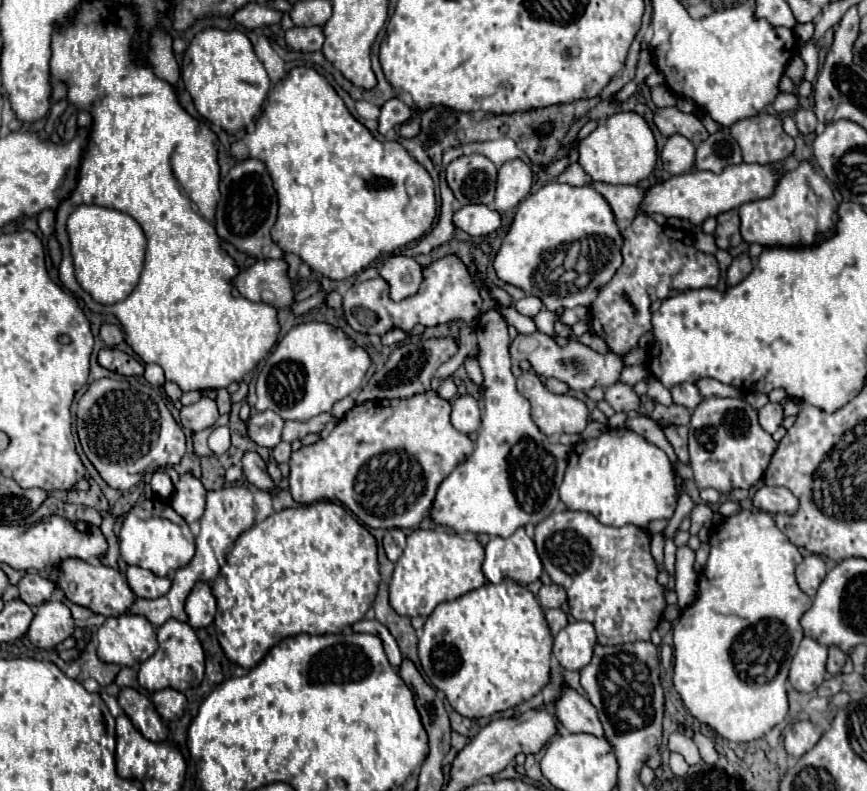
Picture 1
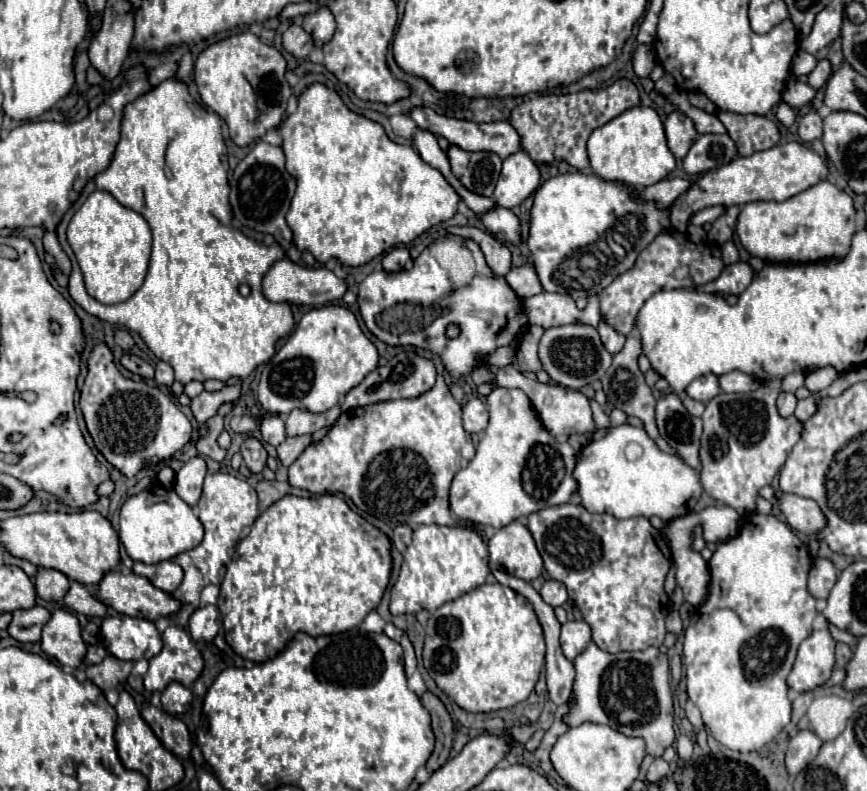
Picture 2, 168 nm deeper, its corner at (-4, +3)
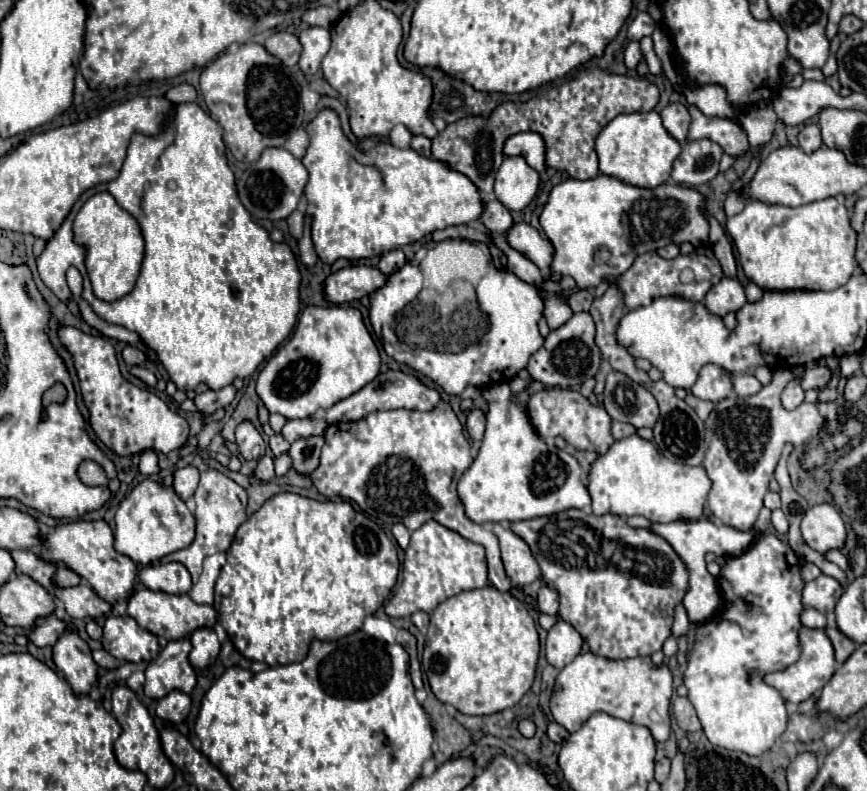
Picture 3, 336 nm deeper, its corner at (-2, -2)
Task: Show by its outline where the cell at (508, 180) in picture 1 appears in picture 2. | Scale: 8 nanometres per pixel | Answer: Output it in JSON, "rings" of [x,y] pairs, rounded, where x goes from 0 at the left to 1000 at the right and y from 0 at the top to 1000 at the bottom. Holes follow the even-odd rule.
{"rings":[[[597,191],[581,201],[581,211],[577,217],[574,234],[570,239],[572,259],[577,262],[595,262],[623,234],[623,219],[618,206],[604,193]]]}

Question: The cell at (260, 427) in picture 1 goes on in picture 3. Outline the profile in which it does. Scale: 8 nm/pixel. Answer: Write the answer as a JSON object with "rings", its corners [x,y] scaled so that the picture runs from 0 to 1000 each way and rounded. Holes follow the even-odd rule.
{"rings":[[[316,549],[314,554],[311,554],[311,566],[314,566],[314,571],[316,571],[316,576],[323,576],[323,574],[328,574],[332,566],[334,566],[334,561],[325,554],[325,549]]]}

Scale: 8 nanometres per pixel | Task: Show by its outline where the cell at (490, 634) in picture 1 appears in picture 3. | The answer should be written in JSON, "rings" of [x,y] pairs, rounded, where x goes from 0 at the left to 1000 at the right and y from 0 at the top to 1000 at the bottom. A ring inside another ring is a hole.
{"rings":[[[554,743],[554,746],[537,746],[521,756],[514,756],[496,779],[489,829],[487,829],[487,847],[491,847],[494,862],[503,882],[512,890],[521,890],[533,903],[558,905],[570,903],[584,895],[595,893],[600,882],[611,872],[616,862],[618,837],[621,837],[623,812],[616,781],[611,779],[604,761],[588,751],[579,751],[572,743]]]}

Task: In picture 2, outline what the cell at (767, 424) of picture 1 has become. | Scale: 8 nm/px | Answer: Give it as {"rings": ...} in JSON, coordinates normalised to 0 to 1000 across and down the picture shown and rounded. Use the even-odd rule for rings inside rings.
{"rings":[[[900,497],[897,507],[895,507],[895,515],[897,515],[897,522],[902,527],[911,527],[916,522],[916,517],[918,517],[916,497]]]}

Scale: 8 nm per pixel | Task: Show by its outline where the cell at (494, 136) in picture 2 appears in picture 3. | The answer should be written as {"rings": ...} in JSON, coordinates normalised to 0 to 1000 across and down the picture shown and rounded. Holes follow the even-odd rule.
{"rings":[[[600,167],[586,174],[581,182],[581,195],[584,197],[604,197],[607,205],[618,215],[627,217],[630,215],[630,182],[625,169],[621,167]]]}

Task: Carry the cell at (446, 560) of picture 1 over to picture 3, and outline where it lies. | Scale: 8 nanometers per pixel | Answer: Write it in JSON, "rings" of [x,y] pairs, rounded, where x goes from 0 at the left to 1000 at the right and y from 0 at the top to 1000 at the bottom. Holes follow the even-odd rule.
{"rings":[[[494,657],[482,670],[475,673],[473,690],[466,703],[464,738],[461,743],[457,743],[452,759],[445,761],[445,776],[452,781],[473,779],[482,771],[496,776],[514,756],[526,753],[528,748],[535,746],[558,743],[561,736],[563,736],[563,718],[561,718],[558,690],[533,680],[528,673],[517,670],[503,657]]]}

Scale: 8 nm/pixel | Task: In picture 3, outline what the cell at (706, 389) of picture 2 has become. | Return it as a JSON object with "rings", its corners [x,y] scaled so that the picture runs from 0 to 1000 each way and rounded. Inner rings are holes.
{"rings":[[[814,460],[807,473],[803,485],[796,491],[798,498],[807,506],[819,506],[819,508],[830,508],[844,498],[844,475],[826,460]]]}

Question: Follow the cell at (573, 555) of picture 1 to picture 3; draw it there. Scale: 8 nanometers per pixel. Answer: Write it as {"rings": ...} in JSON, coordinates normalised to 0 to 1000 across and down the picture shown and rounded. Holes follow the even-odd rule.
{"rings":[[[671,645],[591,660],[588,670],[611,690],[623,713],[625,733],[646,753],[646,781],[669,799],[683,827],[722,834],[764,822],[764,814],[775,802],[777,769],[794,748],[794,718],[766,680],[745,668],[729,668],[715,652],[685,652]]]}

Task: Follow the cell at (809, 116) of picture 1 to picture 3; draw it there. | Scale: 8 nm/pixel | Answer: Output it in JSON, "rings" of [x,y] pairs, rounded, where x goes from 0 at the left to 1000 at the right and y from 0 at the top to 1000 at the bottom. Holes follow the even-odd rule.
{"rings":[[[932,157],[927,159],[927,164],[920,169],[920,180],[923,180],[923,187],[927,192],[939,192],[948,185],[948,172],[946,172],[946,162],[941,157]]]}

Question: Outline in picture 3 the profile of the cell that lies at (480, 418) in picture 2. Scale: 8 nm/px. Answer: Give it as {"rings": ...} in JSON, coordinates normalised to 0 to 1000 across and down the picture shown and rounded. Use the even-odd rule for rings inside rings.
{"rings":[[[544,516],[540,521],[540,531],[537,531],[537,544],[544,551],[544,556],[556,556],[558,541],[561,541],[561,523],[551,516]]]}

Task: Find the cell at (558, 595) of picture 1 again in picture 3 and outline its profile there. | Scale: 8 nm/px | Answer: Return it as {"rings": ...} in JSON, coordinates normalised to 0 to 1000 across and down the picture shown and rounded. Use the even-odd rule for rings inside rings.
{"rings":[[[625,741],[625,743],[621,746],[621,759],[618,759],[618,761],[621,761],[623,774],[637,776],[637,779],[644,776],[644,751],[641,751],[637,743]]]}

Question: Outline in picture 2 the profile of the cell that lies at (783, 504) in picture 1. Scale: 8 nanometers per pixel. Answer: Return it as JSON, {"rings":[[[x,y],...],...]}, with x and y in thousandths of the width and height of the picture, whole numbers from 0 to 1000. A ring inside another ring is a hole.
{"rings":[[[902,623],[897,628],[897,641],[904,649],[909,664],[925,674],[941,674],[950,664],[948,646],[943,643],[943,636],[923,626]]]}

